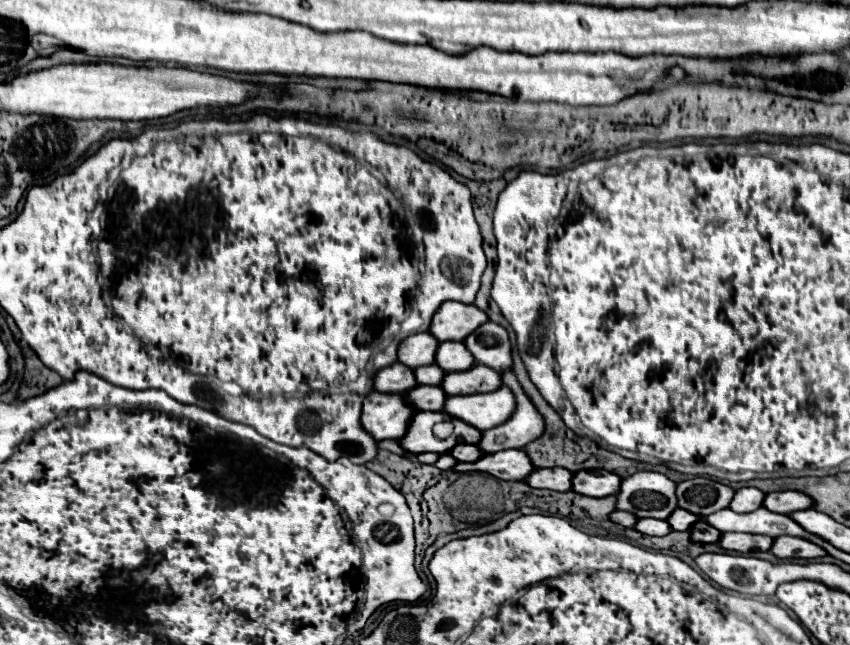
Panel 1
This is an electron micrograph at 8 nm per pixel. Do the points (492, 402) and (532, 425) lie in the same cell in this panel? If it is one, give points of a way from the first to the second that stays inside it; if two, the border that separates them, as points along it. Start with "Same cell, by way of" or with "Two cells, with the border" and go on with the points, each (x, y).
Two cells, with the border (481, 433), (494, 428), (494, 426), (500, 426), (514, 413), (514, 395), (507, 386), (502, 385)

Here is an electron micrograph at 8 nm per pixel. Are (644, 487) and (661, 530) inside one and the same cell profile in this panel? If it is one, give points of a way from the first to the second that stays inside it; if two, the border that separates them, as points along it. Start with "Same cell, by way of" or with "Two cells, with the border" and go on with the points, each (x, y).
Two cells, with the border (637, 519), (653, 518), (658, 520), (666, 520)

